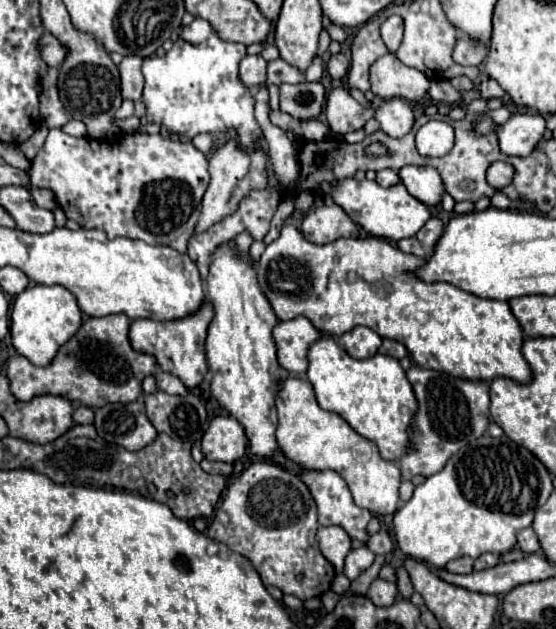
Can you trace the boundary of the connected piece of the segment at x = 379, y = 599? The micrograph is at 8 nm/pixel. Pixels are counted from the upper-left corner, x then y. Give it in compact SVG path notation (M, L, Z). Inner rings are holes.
M376 578L370 588L368 588L368 598L376 604L376 606L390 606L394 600L396 600L396 594L398 594L398 588L396 584L388 582L388 580L382 580L382 578Z

